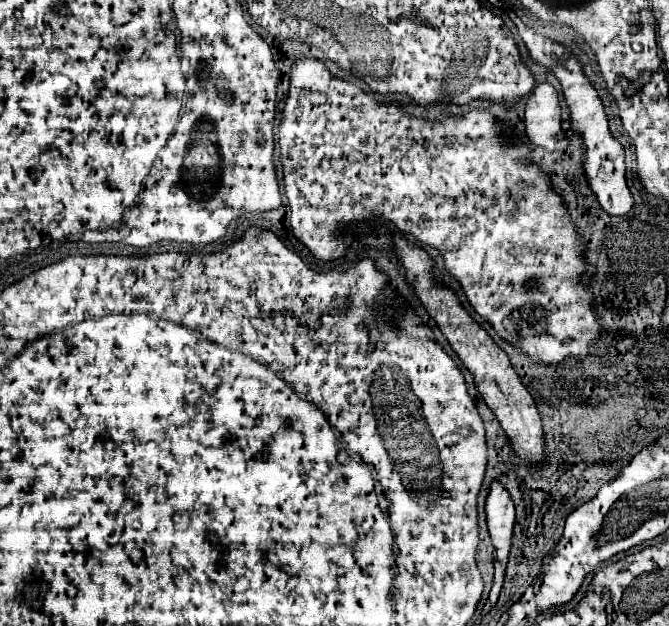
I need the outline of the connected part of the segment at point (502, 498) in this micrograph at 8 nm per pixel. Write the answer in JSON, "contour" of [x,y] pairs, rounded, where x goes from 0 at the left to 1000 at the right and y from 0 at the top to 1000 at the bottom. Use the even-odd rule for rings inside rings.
{"contour":[[[746,768],[734,772],[731,791],[725,797],[725,823],[728,823],[731,855],[740,874],[740,928],[729,958],[734,960],[731,963],[734,973],[743,963],[746,941],[752,935],[752,919],[755,919],[755,903],[758,903],[758,887],[761,887],[767,839],[770,839],[770,804],[761,784]]]}

